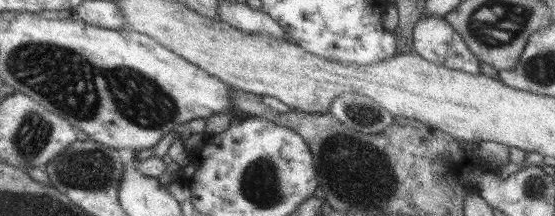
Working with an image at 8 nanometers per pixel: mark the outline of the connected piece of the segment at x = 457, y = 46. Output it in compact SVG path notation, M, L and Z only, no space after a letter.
M421 16L413 31L413 53L444 68L478 74L478 59L442 16Z

